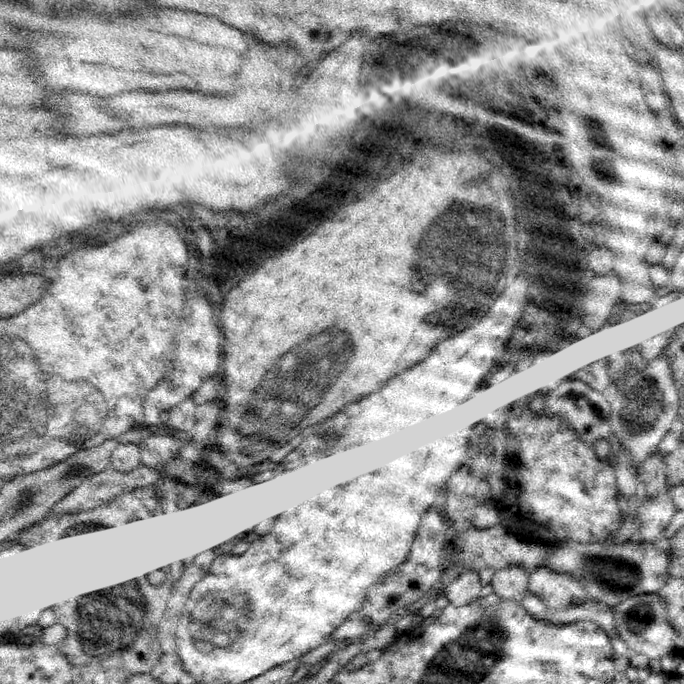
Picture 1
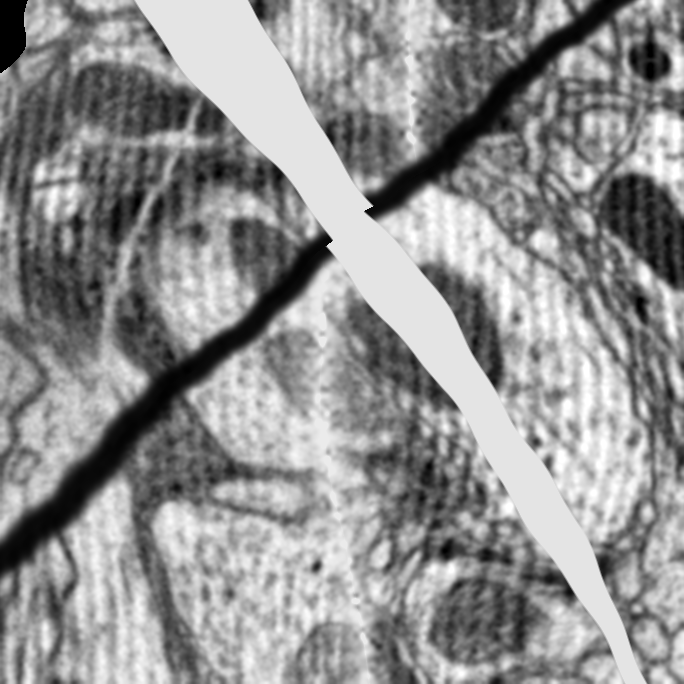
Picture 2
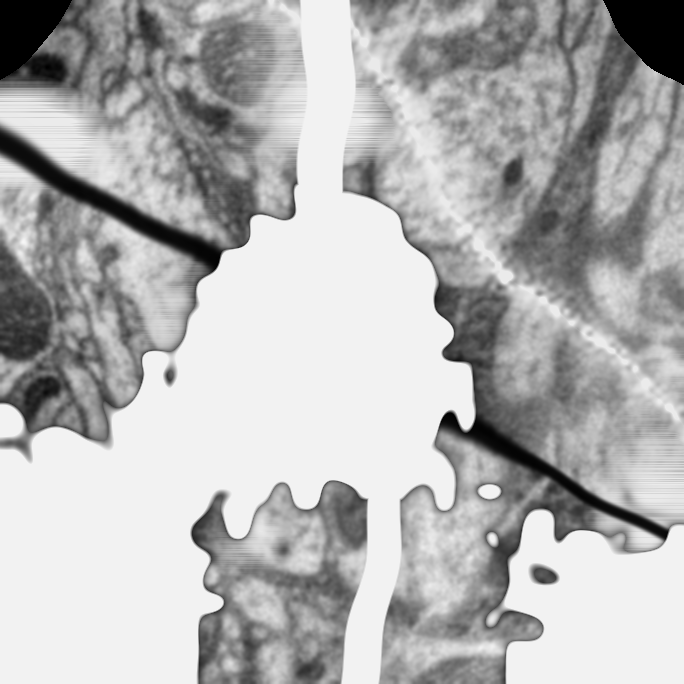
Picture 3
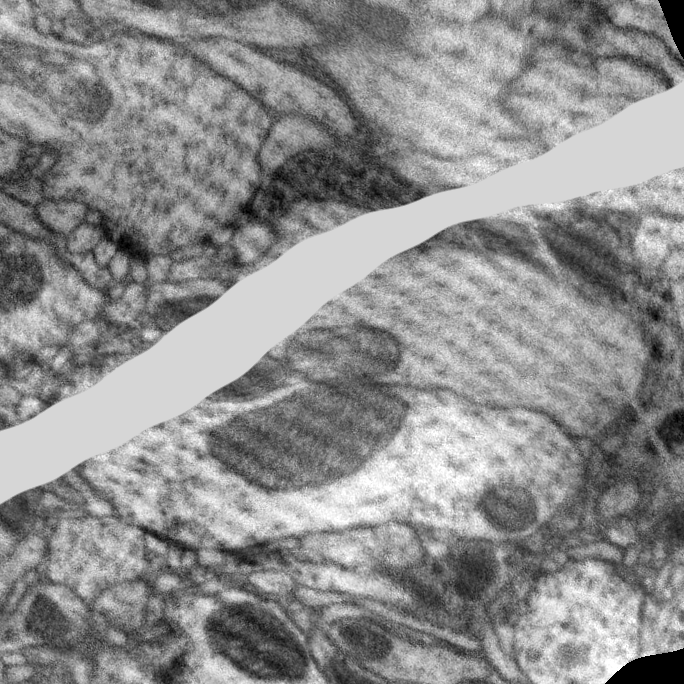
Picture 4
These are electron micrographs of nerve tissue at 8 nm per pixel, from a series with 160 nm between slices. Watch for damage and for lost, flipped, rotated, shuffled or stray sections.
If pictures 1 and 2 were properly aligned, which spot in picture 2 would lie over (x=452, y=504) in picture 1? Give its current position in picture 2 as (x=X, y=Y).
(x=511, y=225)

